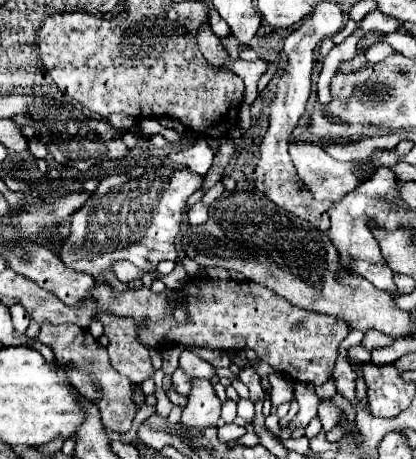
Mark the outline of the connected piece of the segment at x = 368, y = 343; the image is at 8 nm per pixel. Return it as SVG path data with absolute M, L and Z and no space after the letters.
M369 330L369 332L365 332L365 338L363 338L363 348L365 350L369 350L369 352L373 352L375 348L383 348L383 346L389 346L391 342L395 342L397 338L393 338L393 336L381 336L381 332L373 332L373 330Z

